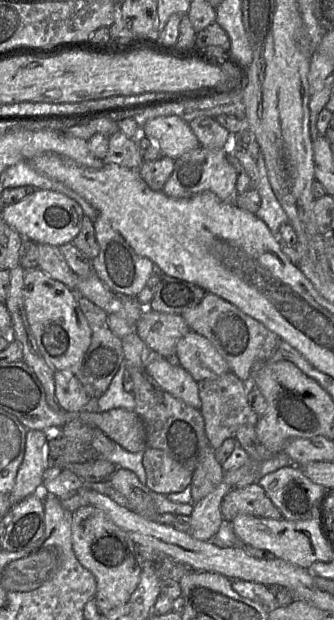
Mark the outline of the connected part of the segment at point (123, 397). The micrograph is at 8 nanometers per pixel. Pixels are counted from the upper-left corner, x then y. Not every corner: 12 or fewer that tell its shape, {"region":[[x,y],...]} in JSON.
{"region":[[122,362],[106,392],[83,410],[135,409],[132,393],[124,390]]}

